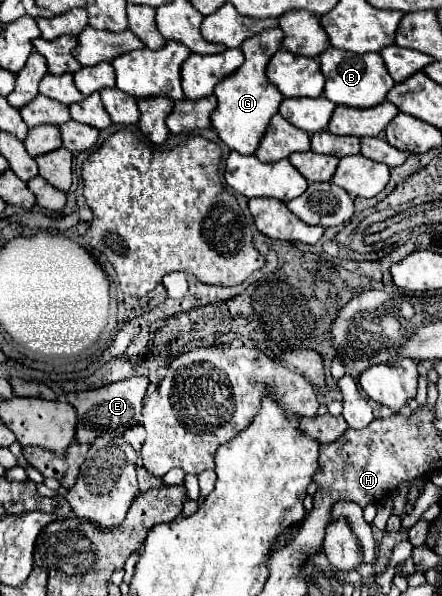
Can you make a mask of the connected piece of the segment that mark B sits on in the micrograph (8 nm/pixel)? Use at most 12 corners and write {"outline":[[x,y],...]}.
{"outline":[[330,47],[324,97],[374,107],[394,87],[380,53]]}

